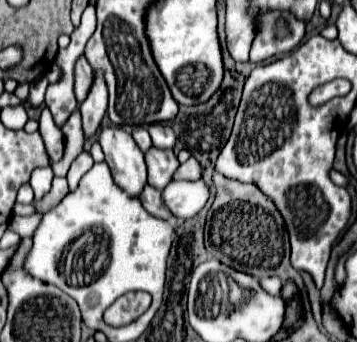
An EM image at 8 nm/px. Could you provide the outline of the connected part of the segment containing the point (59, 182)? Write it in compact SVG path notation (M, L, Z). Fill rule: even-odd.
M54 177L52 181L52 187L50 193L42 199L42 201L36 201L36 211L40 213L46 213L48 209L52 209L54 205L58 205L62 201L62 197L69 192L68 183L66 177Z

